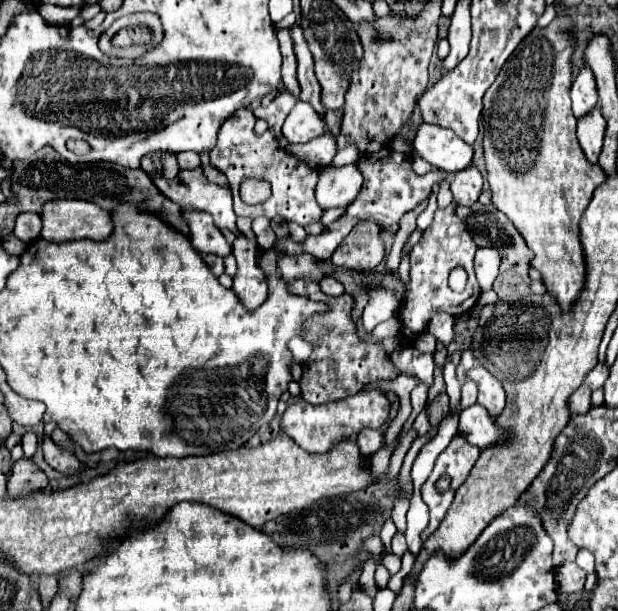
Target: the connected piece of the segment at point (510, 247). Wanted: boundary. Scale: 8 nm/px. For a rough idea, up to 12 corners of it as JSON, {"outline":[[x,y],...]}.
{"outline":[[457,206],[477,246],[501,254],[493,290],[513,300],[545,292],[531,282],[533,252],[499,212]]}

